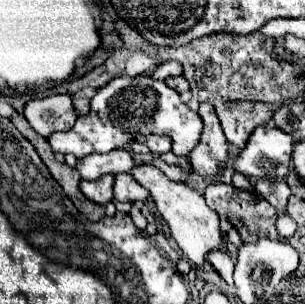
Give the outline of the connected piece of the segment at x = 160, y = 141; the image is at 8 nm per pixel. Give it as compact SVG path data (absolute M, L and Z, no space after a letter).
M146 135L144 139L138 139L138 141L148 145L152 153L160 153L160 155L172 149L172 139L168 139L168 135Z

